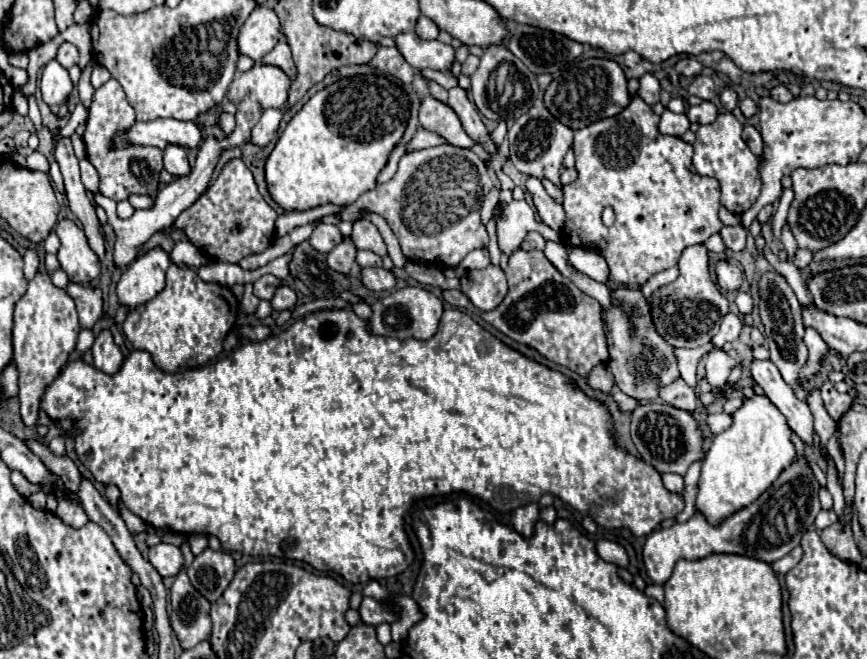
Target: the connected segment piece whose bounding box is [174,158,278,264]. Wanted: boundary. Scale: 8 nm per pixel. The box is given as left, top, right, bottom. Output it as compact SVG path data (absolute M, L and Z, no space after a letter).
M242 158L230 160L214 184L174 222L176 230L184 230L186 238L198 246L208 258L238 264L242 258L266 250L274 242L274 222L278 214L260 196L252 172Z

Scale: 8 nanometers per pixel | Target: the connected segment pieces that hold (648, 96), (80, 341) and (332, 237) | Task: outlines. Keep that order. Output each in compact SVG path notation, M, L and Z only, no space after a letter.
M644 74L640 78L640 92L638 92L638 96L644 102L648 102L650 106L660 102L660 84L658 84L658 80L652 74Z
M81 329L77 339L76 349L81 354L83 354L92 347L94 340L95 340L95 336L91 329L86 329L86 330Z
M318 224L308 242L314 250L318 250L322 254L328 254L334 246L338 246L342 242L342 234L332 224Z

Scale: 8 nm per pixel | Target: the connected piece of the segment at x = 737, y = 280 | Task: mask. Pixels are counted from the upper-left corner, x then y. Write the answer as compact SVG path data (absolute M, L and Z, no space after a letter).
M718 260L714 262L716 268L716 280L718 286L724 290L738 290L742 280L744 280L744 272L740 270L740 266L728 262L728 260Z

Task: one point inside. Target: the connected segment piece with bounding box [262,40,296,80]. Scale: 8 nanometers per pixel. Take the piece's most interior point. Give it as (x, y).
(281, 56)

